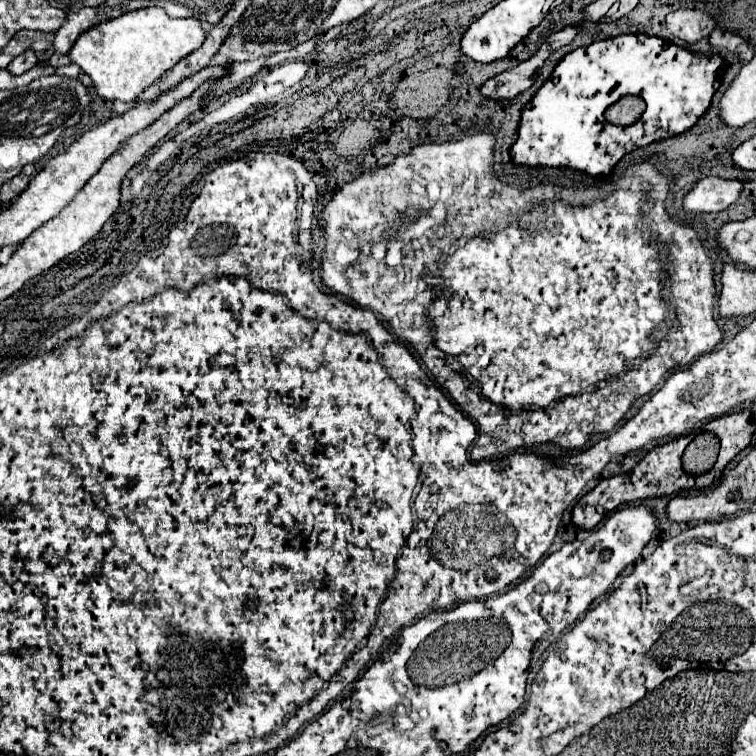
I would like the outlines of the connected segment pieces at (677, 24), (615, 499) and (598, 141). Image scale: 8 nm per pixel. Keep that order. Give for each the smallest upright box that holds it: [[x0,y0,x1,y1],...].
[[666,10,714,42],[572,436,700,528],[510,34,724,176]]

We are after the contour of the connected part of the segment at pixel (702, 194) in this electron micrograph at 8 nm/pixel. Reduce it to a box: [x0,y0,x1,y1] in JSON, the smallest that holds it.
[684,176,742,212]

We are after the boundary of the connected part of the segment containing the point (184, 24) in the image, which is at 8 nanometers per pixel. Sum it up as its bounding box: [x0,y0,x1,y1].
[70,8,206,102]

